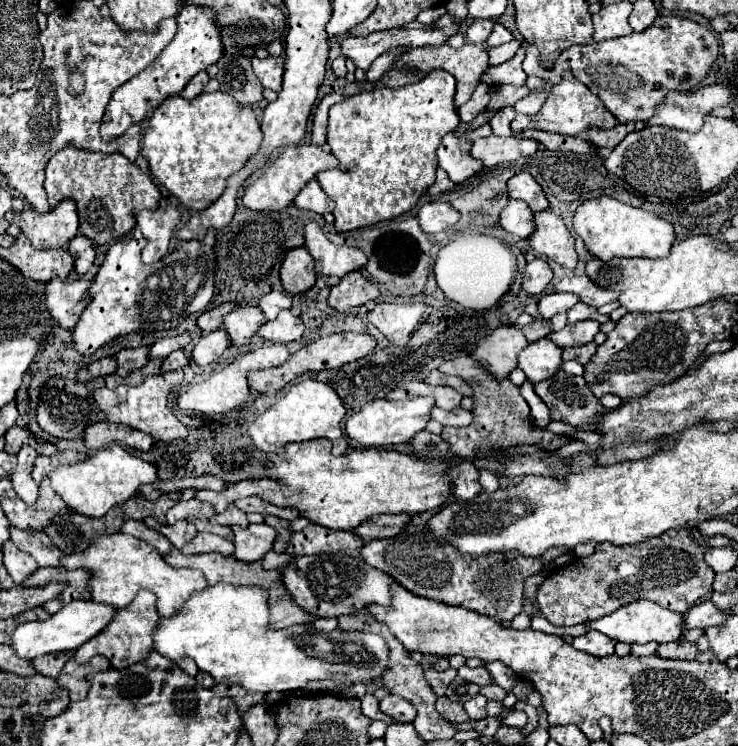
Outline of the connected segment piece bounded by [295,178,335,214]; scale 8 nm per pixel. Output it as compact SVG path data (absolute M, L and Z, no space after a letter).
M315 178L311 182L307 182L307 186L297 194L295 206L299 210L313 210L317 214L325 214L325 212L331 212L335 208L335 204L321 190L321 186L319 186L319 182Z

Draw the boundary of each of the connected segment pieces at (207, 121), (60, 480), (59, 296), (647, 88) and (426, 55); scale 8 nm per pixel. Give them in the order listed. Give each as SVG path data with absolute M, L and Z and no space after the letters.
M203 92L195 98L169 96L155 110L149 120L149 128L143 136L141 154L147 158L153 176L189 210L205 210L211 206L225 190L225 180L245 166L249 156L257 152L261 146L261 130L255 116L255 110L245 104L237 104L237 100L227 92Z
M119 444L101 448L87 460L77 462L77 464L59 466L49 474L53 490L65 500L65 504L71 510L91 516L91 518L105 516L115 504L131 498L139 490L141 484L151 484L155 482L155 478L157 478L157 470L153 464L141 458L135 458Z
M81 278L51 280L47 284L47 308L63 328L73 328L85 306L91 302L89 286L91 280Z
M659 14L655 18L655 22L649 28L645 28L643 32L633 32L629 36L619 36L619 38L611 38L611 40L601 40L601 42L593 40L589 44L569 46L557 58L553 72L557 72L561 76L565 70L571 70L577 80L581 80L591 92L595 92L599 96L603 106L619 122L623 122L623 124L625 122L645 122L649 116L653 116L655 106L665 98L665 94L669 90L681 90L681 92L695 90L697 84L709 72L717 54L719 54L719 42L709 28L703 28L697 22L693 22L691 18L683 18L677 14Z
M465 42L461 48L451 48L449 44L441 44L441 46L421 46L421 48L411 48L411 52L405 52L395 66L383 76L383 84L389 88L399 88L405 84L413 84L417 80L421 80L427 72L431 70L447 70L455 76L457 80L457 94L455 94L455 106L463 106L465 102L471 100L483 72L489 68L489 56L487 56L487 48L483 44L469 44Z

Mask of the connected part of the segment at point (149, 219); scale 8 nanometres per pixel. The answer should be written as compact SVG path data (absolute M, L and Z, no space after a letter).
M163 202L155 210L137 210L135 218L139 232L149 240L143 248L143 262L153 264L169 252L173 230L181 222L181 210L173 204Z

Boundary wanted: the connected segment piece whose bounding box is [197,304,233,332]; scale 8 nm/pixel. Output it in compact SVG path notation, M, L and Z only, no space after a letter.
M217 306L213 310L207 310L203 312L199 318L197 318L197 324L203 332L211 332L211 330L217 330L217 328L223 328L223 316L227 312L231 312L233 306Z

